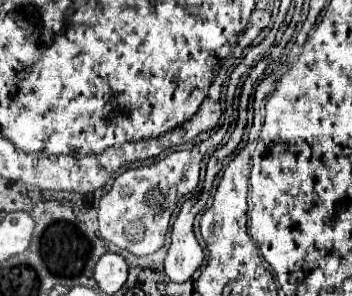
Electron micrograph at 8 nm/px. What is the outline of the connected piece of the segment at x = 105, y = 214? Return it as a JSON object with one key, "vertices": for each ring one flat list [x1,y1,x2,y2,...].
{"vertices":[[241,63,231,73,231,90,227,90,226,92,227,97,225,99,224,123,220,129,210,136,210,138,206,138,206,140,202,140,202,142,194,144,194,146,192,146,192,150,188,150,188,152,184,152,184,150,180,150,180,152,172,152,172,154,168,154,166,158,162,158,162,160,158,160,158,162,154,162,154,164,150,164,150,166,130,168,130,170,126,170,126,172,122,172,120,176,116,176,116,180,114,180,112,188,108,190,108,194,104,194,104,196,102,196,102,200,100,200,100,204,98,204,100,236,102,236,104,240,112,242,112,244,114,244,114,246,118,246,120,250,126,250,126,252,130,252,130,254,134,254,134,256,146,256,146,254,152,254,152,252,156,252,162,244,164,244,163,246,168,246,169,248,169,245,165,245,164,238,166,240,166,230,168,230,168,222,169,225,171,222,170,216,173,214,172,210,174,210,177,205,181,205,186,197,186,194,190,194,190,192,198,186,198,180,200,180,200,162,202,162,204,154,206,154,210,148,217,146,218,142,221,142,225,136,233,119,234,110,232,104,235,92,243,75,247,74,248,71,249,67]]}

